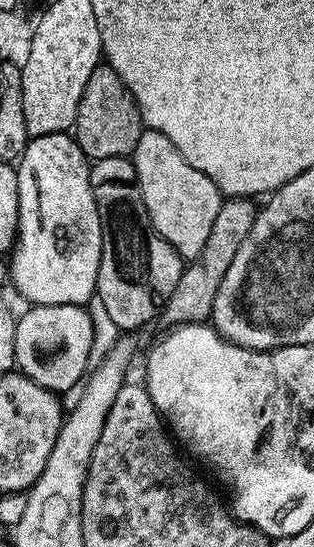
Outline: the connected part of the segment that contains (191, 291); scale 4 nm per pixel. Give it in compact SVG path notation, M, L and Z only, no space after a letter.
M227 198L217 217L213 220L212 231L206 241L205 248L199 253L198 258L190 261L183 269L182 276L173 290L173 295L163 306L159 322L165 328L174 328L208 321L211 317L213 300L216 299L217 289L221 286L221 280L229 270L237 249L249 234L253 226L253 220L258 214L256 203L250 198Z

